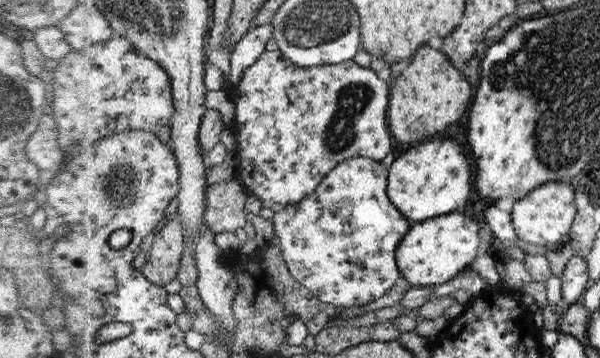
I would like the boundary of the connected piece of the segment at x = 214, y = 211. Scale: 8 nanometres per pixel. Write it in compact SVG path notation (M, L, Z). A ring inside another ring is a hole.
M241 180L211 185L208 188L209 202L205 218L213 232L234 232L247 226L248 212L245 210L250 193Z

